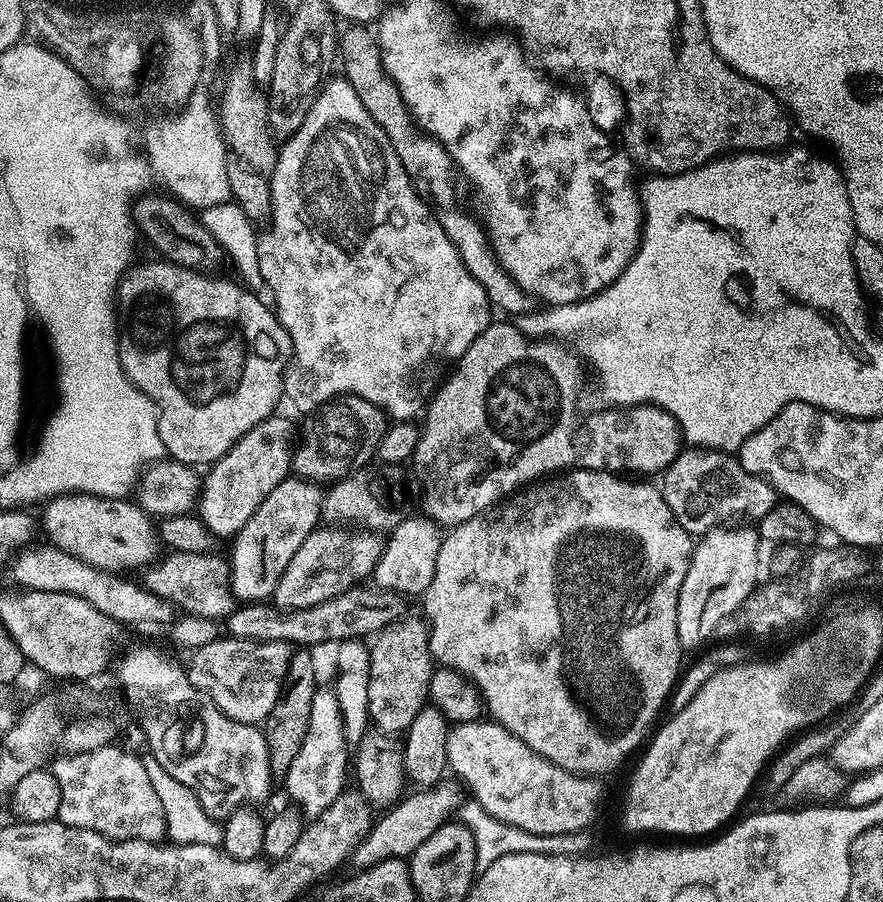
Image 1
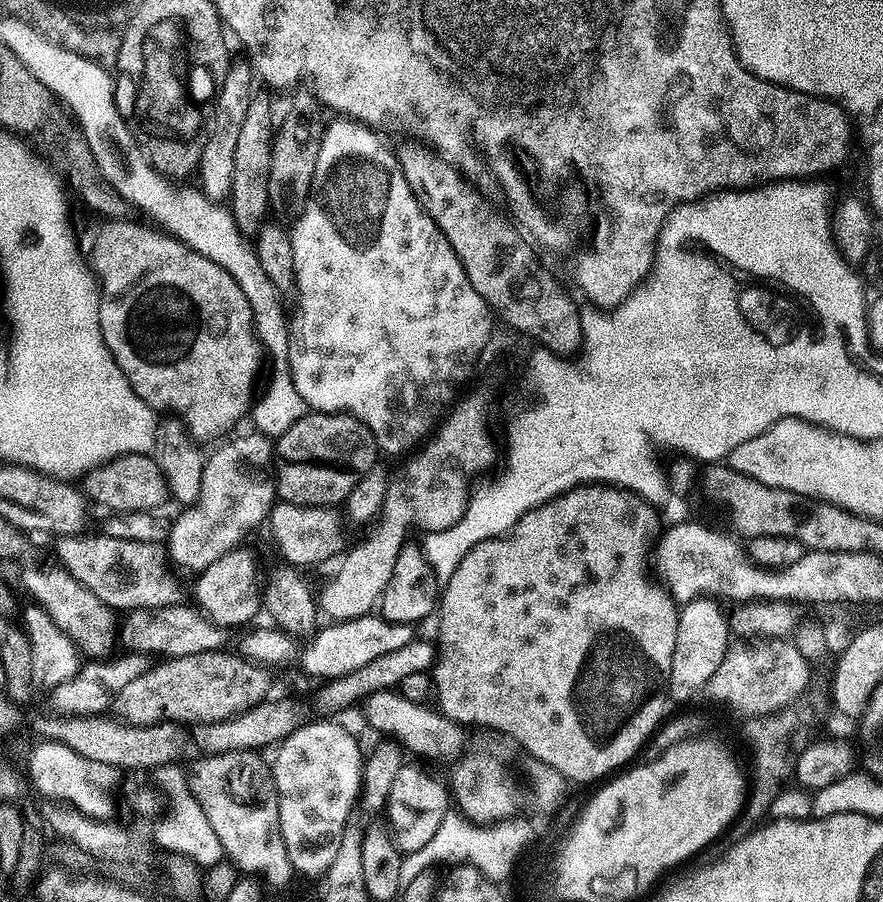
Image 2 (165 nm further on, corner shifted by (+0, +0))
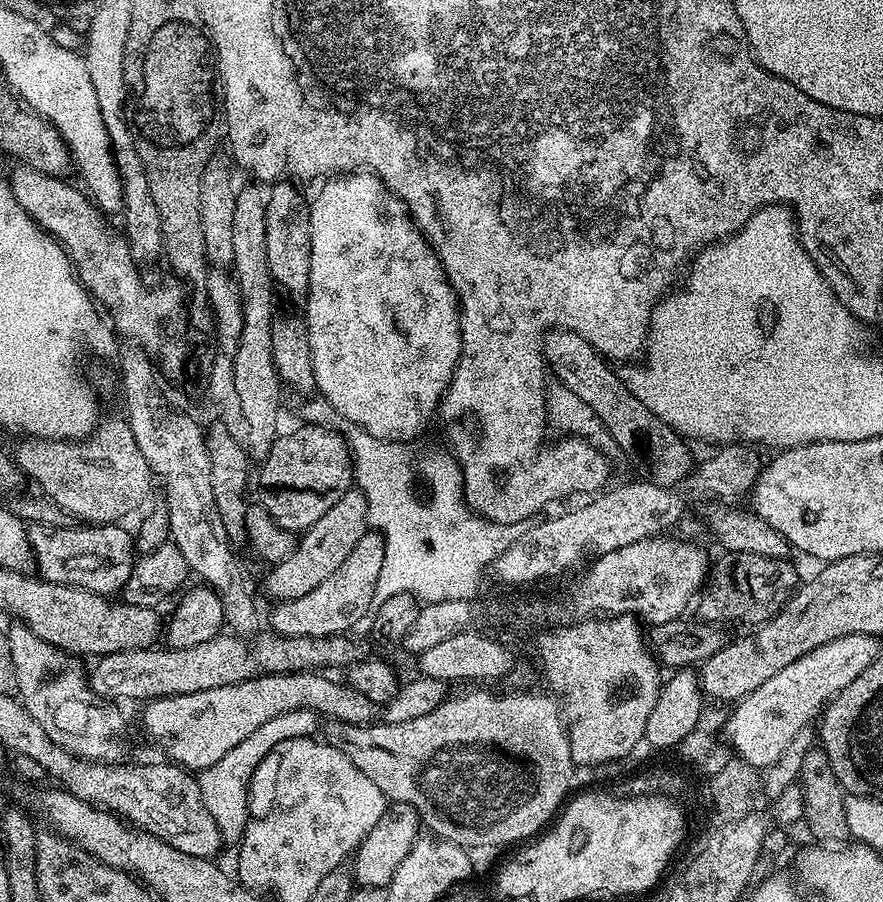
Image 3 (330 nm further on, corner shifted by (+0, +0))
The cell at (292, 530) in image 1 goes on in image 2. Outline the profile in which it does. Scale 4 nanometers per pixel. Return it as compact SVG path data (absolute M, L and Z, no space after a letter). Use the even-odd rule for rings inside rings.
M237 546L232 551L222 554L222 558L218 558L218 562L214 562L210 566L206 566L204 571L195 577L196 580L196 600L201 612L213 620L216 624L229 630L235 630L239 624L248 624L256 615L262 612L262 588L258 581L261 579L260 568L256 565L256 560L250 553L244 549L244 546Z

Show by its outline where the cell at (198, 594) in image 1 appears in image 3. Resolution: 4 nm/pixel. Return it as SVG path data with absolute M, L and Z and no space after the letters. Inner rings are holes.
M116 522L78 528L31 525L28 537L35 571L41 580L84 588L87 592L98 593L99 596L112 598L123 593L126 582L132 577L138 551L133 533L120 527L124 526Z

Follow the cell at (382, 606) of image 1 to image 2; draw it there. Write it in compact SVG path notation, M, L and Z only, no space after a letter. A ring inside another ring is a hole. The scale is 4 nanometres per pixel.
M181 602L165 608L134 608L123 617L119 639L125 644L128 652L160 653L163 657L185 656L186 654L202 654L203 652L219 652L230 636L229 629L209 620L199 607L191 603Z

